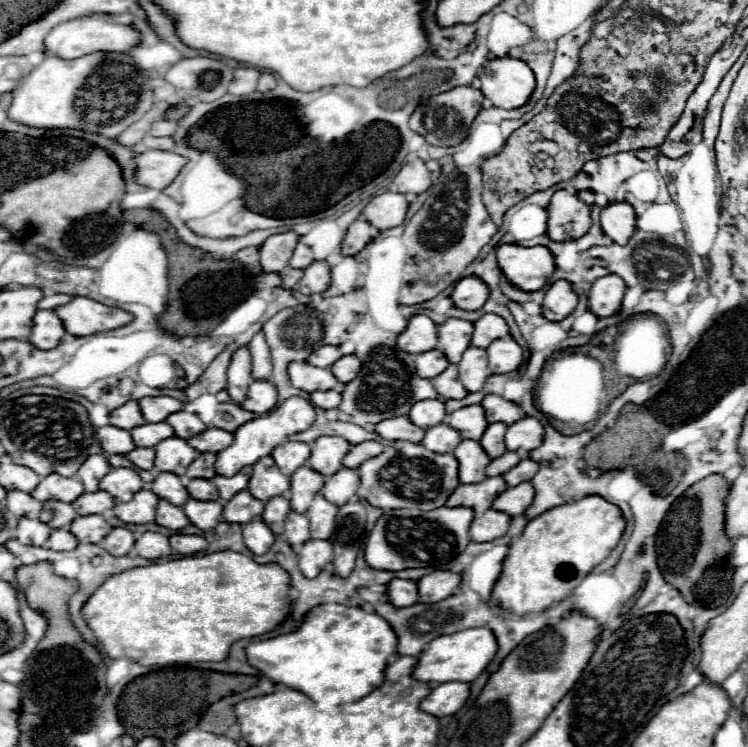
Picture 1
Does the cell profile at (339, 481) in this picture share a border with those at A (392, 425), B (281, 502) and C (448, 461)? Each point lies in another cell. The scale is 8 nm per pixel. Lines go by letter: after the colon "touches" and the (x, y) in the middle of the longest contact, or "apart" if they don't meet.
A: apart
B: apart
C: touches (359, 484)

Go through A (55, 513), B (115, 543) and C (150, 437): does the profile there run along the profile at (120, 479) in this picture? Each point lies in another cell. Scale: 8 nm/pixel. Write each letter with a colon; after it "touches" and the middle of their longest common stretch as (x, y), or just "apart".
A: apart
B: apart
C: apart

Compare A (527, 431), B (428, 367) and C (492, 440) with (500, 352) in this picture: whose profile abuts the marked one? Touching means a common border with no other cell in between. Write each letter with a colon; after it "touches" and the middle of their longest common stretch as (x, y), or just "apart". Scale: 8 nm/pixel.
A: apart
B: apart
C: apart

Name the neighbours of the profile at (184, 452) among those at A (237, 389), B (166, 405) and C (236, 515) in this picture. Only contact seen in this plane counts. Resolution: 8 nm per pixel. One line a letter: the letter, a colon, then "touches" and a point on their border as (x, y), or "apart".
A: apart
B: apart
C: apart

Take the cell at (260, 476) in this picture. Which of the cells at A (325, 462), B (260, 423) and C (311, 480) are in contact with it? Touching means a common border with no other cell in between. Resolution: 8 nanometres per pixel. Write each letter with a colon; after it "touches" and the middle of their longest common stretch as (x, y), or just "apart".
A: apart
B: touches (260, 458)
C: touches (289, 486)

